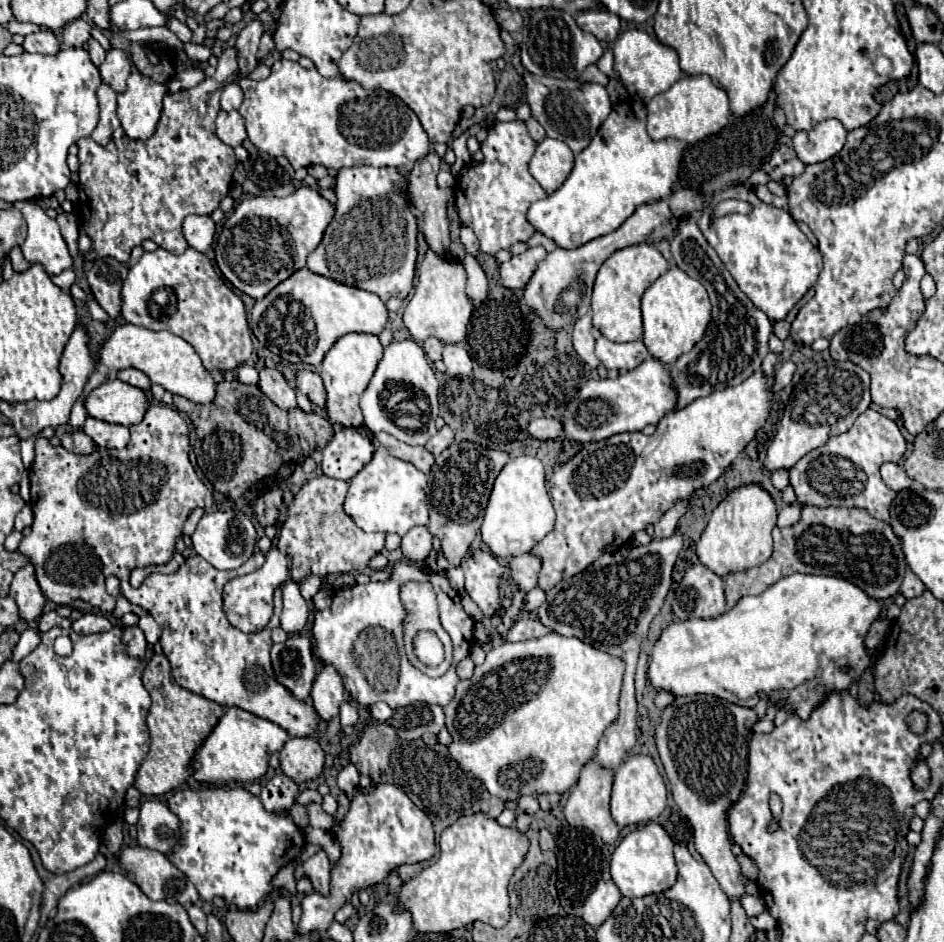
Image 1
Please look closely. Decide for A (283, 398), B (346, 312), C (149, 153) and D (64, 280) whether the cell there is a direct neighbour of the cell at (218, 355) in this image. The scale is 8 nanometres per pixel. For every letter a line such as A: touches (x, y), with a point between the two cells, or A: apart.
A: apart
B: touches (249, 326)
C: touches (171, 252)
D: apart

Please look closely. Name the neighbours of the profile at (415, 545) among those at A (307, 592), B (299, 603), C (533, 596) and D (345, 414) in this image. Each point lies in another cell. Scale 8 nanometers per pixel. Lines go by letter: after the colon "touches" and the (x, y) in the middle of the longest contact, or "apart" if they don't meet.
A: apart
B: apart
C: apart
D: apart

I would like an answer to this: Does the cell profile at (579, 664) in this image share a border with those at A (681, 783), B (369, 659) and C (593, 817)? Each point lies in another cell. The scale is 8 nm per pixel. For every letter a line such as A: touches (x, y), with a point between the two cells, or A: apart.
A: apart
B: touches (453, 694)
C: touches (579, 775)

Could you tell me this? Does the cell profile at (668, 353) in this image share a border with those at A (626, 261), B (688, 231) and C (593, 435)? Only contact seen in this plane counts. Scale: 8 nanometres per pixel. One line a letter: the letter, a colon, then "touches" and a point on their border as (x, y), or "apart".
A: touches (640, 302)
B: touches (710, 311)
C: touches (659, 360)

